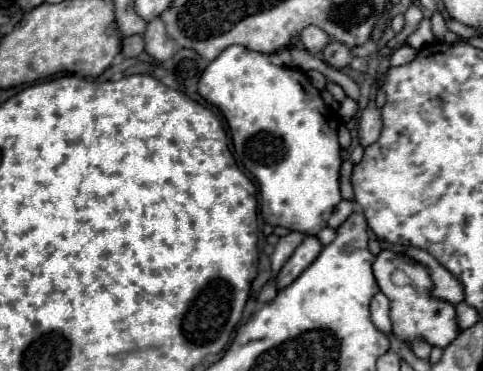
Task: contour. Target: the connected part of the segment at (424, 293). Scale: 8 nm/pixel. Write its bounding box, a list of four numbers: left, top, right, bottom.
[373,249,459,349]

